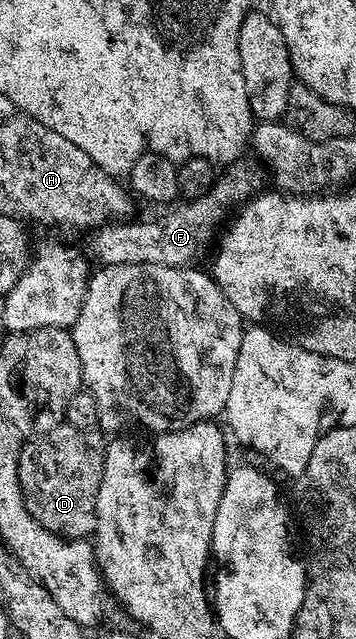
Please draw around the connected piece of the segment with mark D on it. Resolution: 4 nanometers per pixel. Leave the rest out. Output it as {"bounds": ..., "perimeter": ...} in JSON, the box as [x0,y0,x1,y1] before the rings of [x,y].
{"bounds":[18,424,106,540],"perimeter":[[[59,424],[54,430],[42,432],[31,437],[23,445],[18,458],[18,482],[22,486],[22,498],[26,510],[43,528],[66,540],[82,540],[91,537],[96,531],[96,503],[98,486],[102,486],[102,474],[106,462],[106,450],[102,450],[106,438],[98,438],[98,430],[93,436],[84,436],[84,430],[76,434],[78,426]]]}

